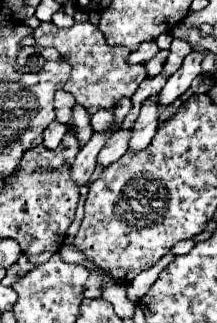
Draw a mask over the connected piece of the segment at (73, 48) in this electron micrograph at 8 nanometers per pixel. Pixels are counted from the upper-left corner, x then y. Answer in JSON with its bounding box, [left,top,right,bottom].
[35,22,147,114]

